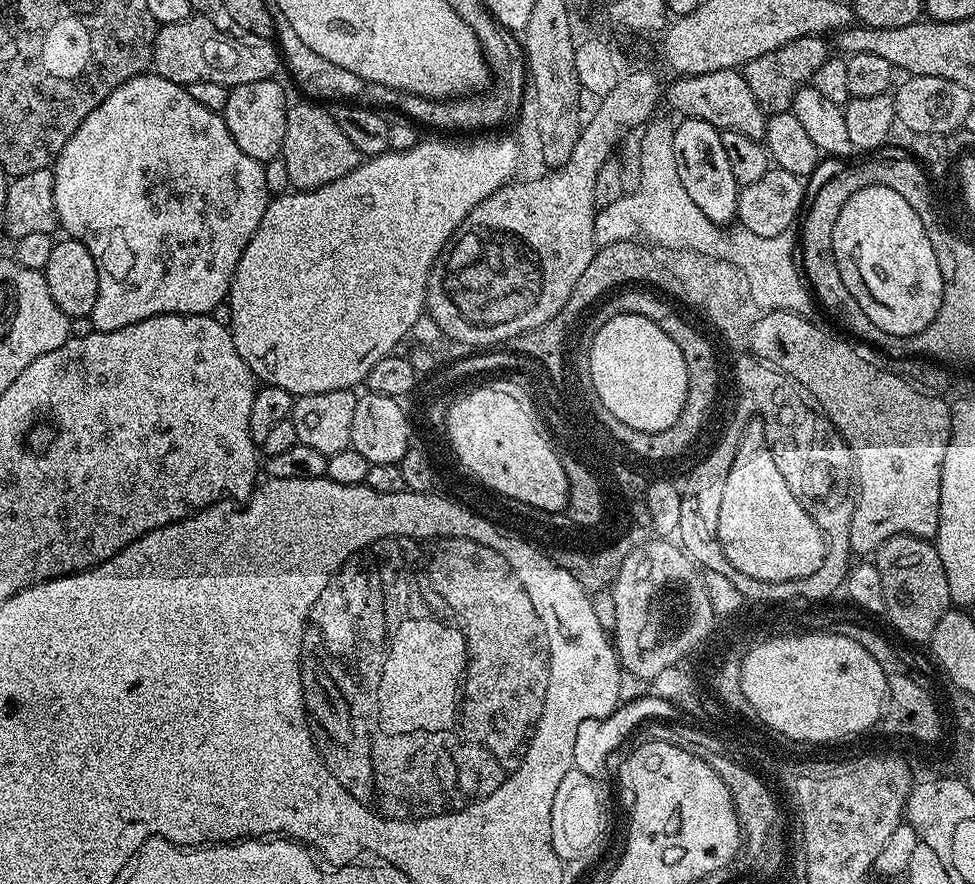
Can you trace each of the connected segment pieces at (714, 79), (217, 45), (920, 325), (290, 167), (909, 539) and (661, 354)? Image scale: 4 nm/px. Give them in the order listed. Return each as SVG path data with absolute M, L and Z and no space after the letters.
M727 68L714 70L710 74L682 76L673 79L673 84L666 88L666 104L669 104L680 116L690 120L701 120L719 130L741 132L746 138L763 141L764 131L768 126L768 116L764 108L758 106L758 98L746 86L743 71Z
M193 14L182 22L159 25L152 47L151 71L175 84L187 86L194 82L218 82L229 90L242 86L246 82L262 82L273 79L279 68L281 71L282 56L275 43L248 42L250 44L243 44L240 40L232 41L210 17L211 15L208 14Z
M866 186L862 190L858 190L858 194L854 194L850 198L850 202L846 202L846 206L840 208L838 222L834 222L834 258L838 262L838 274L842 274L842 282L846 282L846 290L850 290L850 294L854 294L858 306L862 306L863 312L865 312L866 318L870 318L870 322L874 322L874 326L878 330L895 336L913 336L926 330L926 326L930 326L930 322L934 322L934 318L942 306L942 294L946 281L938 258L934 254L934 246L930 246L925 217L919 216L914 210L914 206L910 206L910 202L906 202L906 198L902 198L902 194L898 194L898 190L890 190L890 186Z
M316 102L293 103L286 118L286 138L282 158L286 162L289 185L296 190L321 188L354 170L362 163L360 151L342 134L335 115Z
M895 536L876 549L874 563L878 574L882 574L882 590L886 594L884 612L889 622L906 639L927 645L934 634L934 626L938 626L938 618L942 618L942 614L946 614L953 607L950 582L946 582L946 570L942 566L942 558L935 543L922 536Z
M616 316L601 328L596 328L590 350L590 376L599 391L602 406L634 430L667 433L675 424L688 397L688 371L682 362L682 350L674 346L659 325L644 317Z

